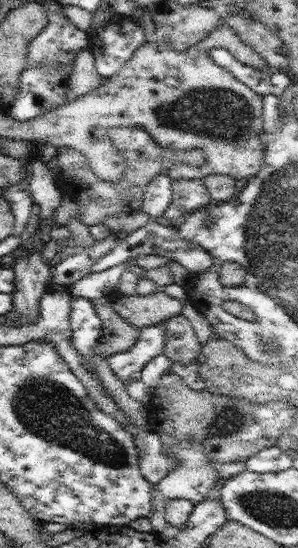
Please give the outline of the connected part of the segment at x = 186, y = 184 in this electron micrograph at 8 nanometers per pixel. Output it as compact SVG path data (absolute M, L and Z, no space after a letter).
M172 179L172 201L162 220L169 224L177 224L184 216L210 202L210 194L203 179Z

